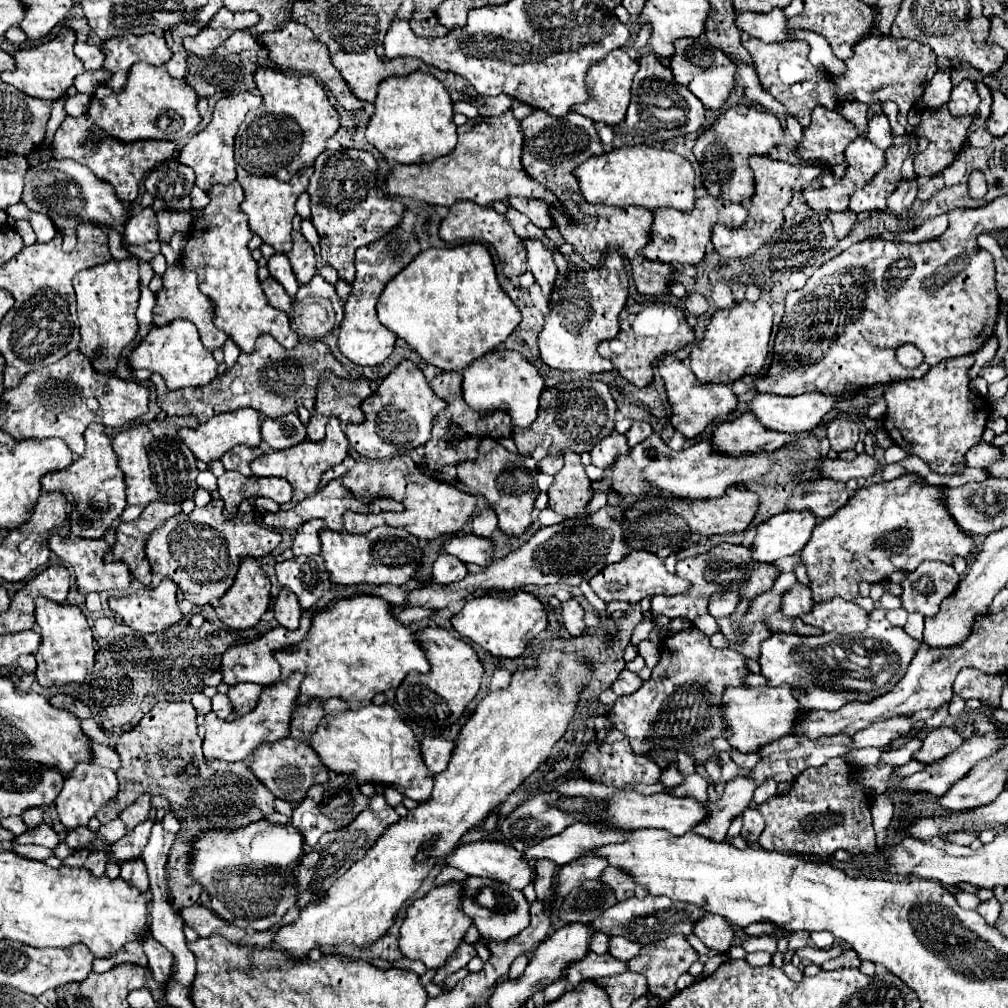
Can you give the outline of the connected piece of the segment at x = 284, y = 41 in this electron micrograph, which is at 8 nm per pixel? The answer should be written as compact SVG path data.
M287 22L287 24L281 24L279 30L275 32L267 32L263 36L259 36L261 44L267 48L269 52L269 58L281 68L281 70L287 70L287 72L297 72L297 74L311 74L311 76L319 76L321 84L325 84L331 94L337 98L337 102L349 110L349 112L355 112L359 108L363 108L363 102L359 102L355 98L355 94L349 90L349 86L345 84L345 80L339 76L337 68L331 64L331 56L329 56L329 50L323 42L319 42L313 32L307 28L307 26L301 26L297 22Z

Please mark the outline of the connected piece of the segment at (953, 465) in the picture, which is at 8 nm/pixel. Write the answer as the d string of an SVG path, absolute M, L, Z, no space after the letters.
M973 356L947 360L919 380L889 384L883 394L889 406L883 426L891 440L907 454L925 460L937 474L959 474L963 470L965 450L979 444L989 418L989 402L981 396L973 396L969 390L967 370L973 362Z

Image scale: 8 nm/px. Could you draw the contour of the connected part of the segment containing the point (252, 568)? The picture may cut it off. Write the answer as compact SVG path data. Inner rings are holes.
M243 558L229 592L217 602L217 616L223 624L235 630L253 628L267 612L271 582L261 570L259 560Z

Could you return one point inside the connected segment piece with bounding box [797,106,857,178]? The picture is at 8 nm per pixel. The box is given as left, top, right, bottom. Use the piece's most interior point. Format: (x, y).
(826, 138)

